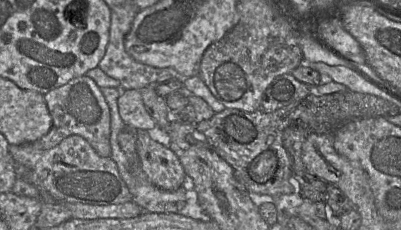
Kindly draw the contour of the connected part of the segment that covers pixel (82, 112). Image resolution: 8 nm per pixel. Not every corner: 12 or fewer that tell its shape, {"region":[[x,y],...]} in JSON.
{"region":[[86,75],[44,94],[48,150],[71,135],[111,157],[110,109]]}

